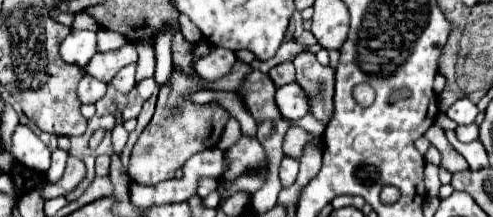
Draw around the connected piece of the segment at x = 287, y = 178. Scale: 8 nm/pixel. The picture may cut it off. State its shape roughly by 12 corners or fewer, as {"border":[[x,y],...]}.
{"border":[[284,157],[280,183],[290,187],[298,175],[298,161]]}

